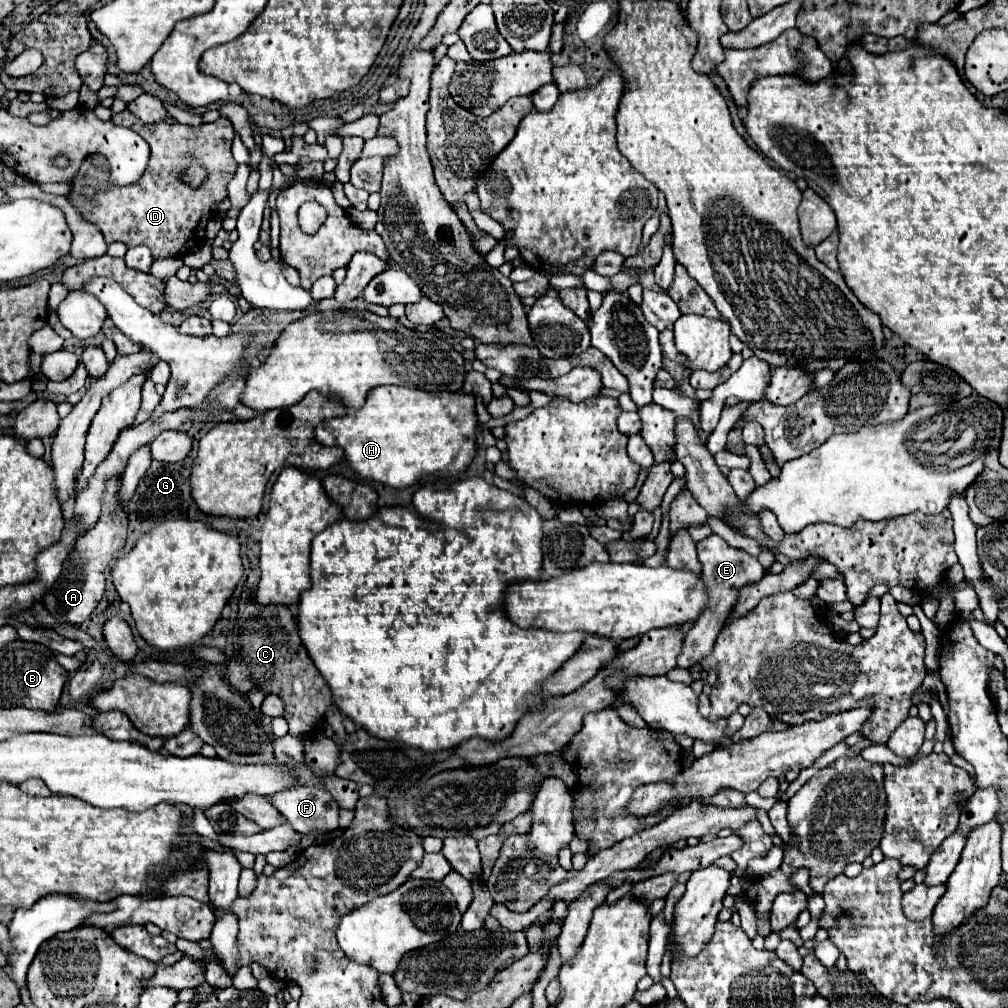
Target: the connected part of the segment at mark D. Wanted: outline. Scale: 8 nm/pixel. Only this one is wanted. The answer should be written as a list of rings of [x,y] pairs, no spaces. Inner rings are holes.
[[[128,109],[114,114],[111,121],[136,131],[149,144],[150,163],[146,167],[146,175],[142,175],[142,179],[130,187],[106,187],[106,157],[100,153],[88,155],[82,161],[78,175],[70,181],[70,203],[88,223],[96,225],[102,231],[106,243],[122,241],[126,247],[146,245],[156,259],[176,257],[182,255],[182,251],[200,245],[204,241],[206,223],[212,217],[212,205],[226,197],[226,183],[234,177],[238,165],[230,153],[234,137],[232,123],[226,117],[220,117],[218,121],[202,127],[190,127],[182,123],[142,123]],[[184,155],[198,155],[198,159],[202,159],[202,165],[208,169],[206,185],[192,189],[176,177],[178,169],[184,167]],[[84,185],[94,185],[96,189],[100,189],[98,197],[84,199],[80,195],[80,189]]]

